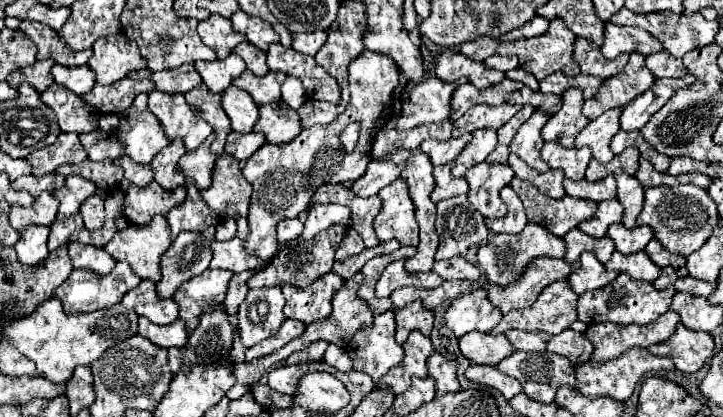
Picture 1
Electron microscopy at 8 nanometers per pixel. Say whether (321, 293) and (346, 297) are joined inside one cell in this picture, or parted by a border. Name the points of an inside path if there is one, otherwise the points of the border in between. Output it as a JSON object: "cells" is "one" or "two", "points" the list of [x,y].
{"cells":"two","points":[[306,325],[312,324],[314,321],[327,319],[327,316],[330,316],[333,309],[333,296],[342,287],[345,280]]}

